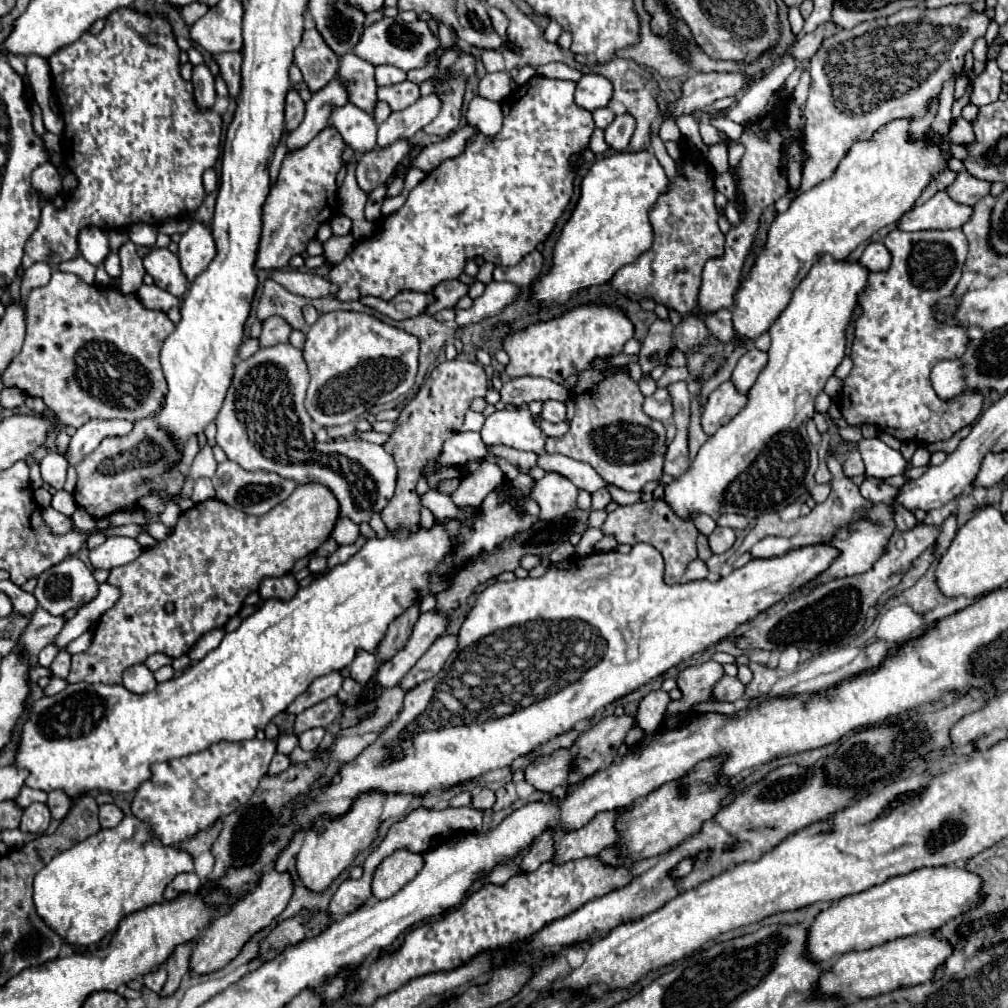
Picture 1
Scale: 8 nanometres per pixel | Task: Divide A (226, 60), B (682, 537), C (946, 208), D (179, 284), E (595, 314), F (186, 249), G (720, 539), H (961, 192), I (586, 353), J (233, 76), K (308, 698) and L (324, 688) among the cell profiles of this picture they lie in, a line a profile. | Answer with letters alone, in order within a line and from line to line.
A J
B
C
D
E I
F
G
H
K L

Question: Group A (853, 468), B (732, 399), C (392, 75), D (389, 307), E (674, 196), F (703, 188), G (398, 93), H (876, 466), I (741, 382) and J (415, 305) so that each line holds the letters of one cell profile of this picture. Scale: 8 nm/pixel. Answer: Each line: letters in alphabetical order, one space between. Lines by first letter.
A
B
C
D J
E F
G
H
I

